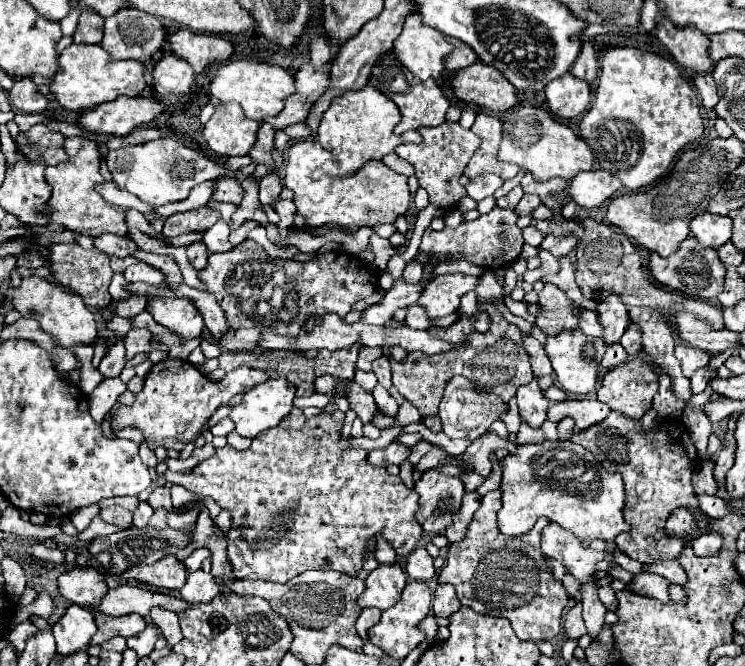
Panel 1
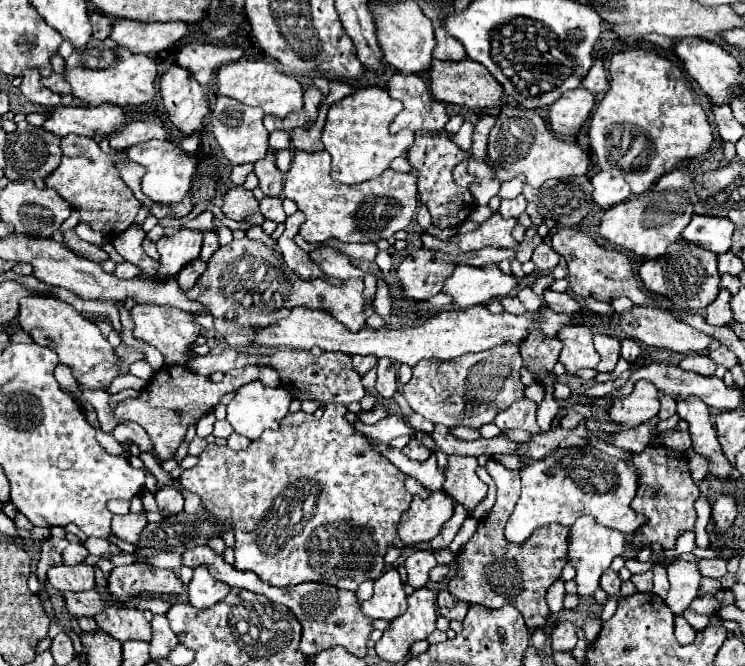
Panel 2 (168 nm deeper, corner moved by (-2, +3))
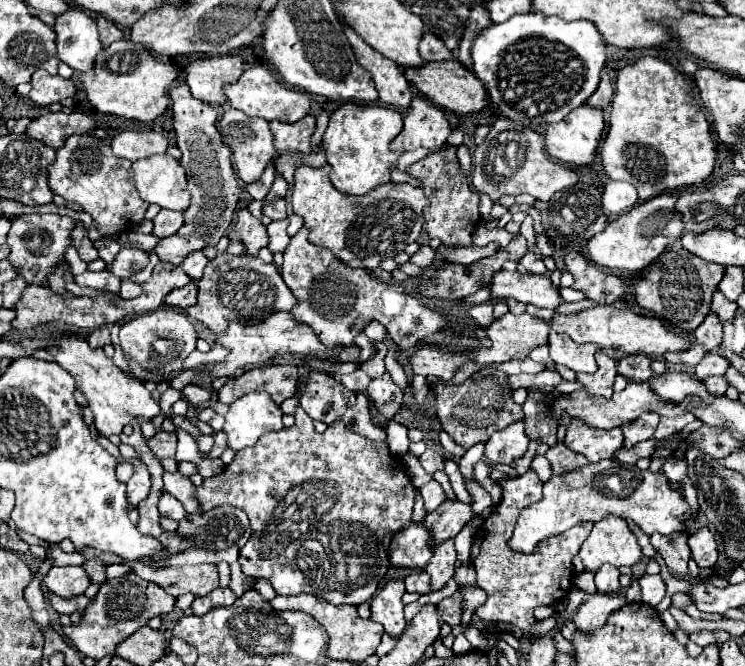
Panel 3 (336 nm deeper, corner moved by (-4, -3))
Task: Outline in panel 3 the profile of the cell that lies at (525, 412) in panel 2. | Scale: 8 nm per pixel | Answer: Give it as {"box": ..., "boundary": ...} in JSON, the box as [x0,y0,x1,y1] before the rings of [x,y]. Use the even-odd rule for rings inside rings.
{"box":[485,421,531,467],"boundary":[[[515,421],[511,425],[507,425],[505,429],[491,435],[491,439],[487,441],[487,447],[485,447],[485,455],[491,461],[507,463],[513,467],[513,459],[521,457],[527,451],[529,441],[531,439],[525,433],[525,423]]]}

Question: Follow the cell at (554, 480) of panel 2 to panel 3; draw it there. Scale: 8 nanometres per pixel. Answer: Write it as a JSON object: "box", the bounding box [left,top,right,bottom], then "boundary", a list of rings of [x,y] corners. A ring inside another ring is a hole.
{"box":[509,459,691,553],"boundary":[[[603,459],[561,475],[551,475],[551,479],[543,483],[543,499],[521,509],[513,537],[509,539],[509,547],[517,553],[533,553],[539,541],[565,533],[583,521],[595,523],[607,513],[637,523],[647,535],[671,535],[681,531],[685,521],[691,517],[689,505],[681,493],[669,487],[663,473],[639,471],[637,465],[621,465],[617,461]]]}

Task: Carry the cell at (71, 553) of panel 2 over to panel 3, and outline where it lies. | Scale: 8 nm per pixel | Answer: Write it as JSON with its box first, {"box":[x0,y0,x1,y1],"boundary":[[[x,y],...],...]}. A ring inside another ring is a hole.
{"box":[83,559,107,583],"boundary":[[[101,559],[85,561],[85,563],[83,563],[83,569],[87,571],[87,575],[89,575],[89,579],[91,579],[93,583],[105,583],[105,581],[107,581],[107,579],[105,579],[105,567],[103,567]]]}

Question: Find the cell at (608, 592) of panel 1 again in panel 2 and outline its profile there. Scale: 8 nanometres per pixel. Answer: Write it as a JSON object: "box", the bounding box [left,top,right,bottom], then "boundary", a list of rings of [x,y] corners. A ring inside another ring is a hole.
{"box":[601,569,621,595],"boundary":[[[609,569],[609,571],[605,571],[605,573],[601,575],[601,589],[603,589],[607,595],[619,593],[619,587],[621,587],[621,579],[619,579],[619,575],[617,575],[613,569]]]}

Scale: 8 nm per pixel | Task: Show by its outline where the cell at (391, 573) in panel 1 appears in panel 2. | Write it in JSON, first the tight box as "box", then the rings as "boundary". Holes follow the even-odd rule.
{"box":[361,569,407,621],"boundary":[[[397,569],[385,571],[375,581],[375,593],[361,605],[361,611],[373,619],[391,621],[407,611],[407,593]]]}

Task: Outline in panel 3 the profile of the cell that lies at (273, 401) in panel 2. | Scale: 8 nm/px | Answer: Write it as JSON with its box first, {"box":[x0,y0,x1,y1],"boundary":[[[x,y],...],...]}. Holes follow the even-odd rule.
{"box":[225,391,283,451],"boundary":[[[253,391],[231,403],[225,415],[225,433],[235,451],[251,447],[259,437],[283,429],[281,407],[265,391]]]}

